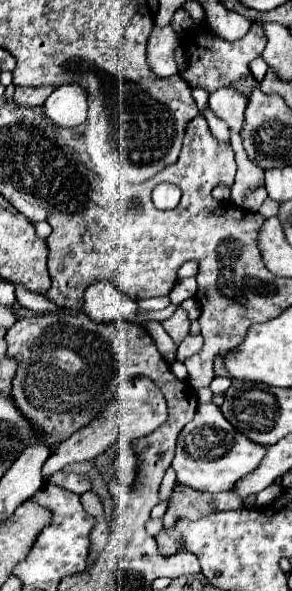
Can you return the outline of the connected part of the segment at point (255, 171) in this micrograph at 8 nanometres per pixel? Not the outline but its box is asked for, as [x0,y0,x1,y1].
[231,132,263,206]

